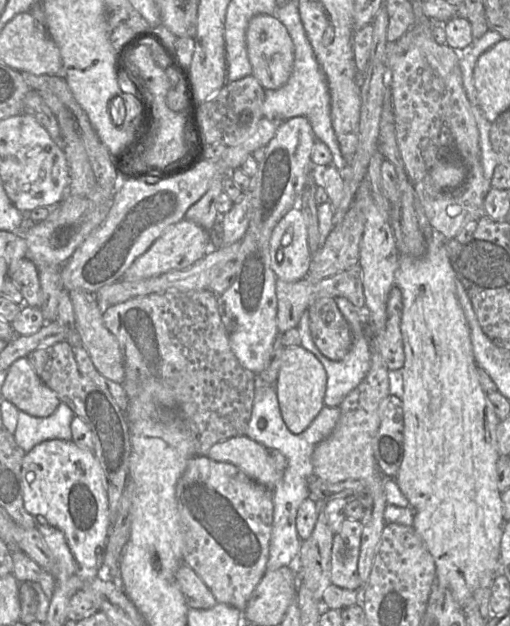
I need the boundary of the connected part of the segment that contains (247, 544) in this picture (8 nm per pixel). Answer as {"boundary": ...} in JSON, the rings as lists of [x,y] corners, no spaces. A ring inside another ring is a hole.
{"boundary":[[[193,456],[177,482],[176,499],[184,537],[183,563],[189,565],[203,580],[217,603],[244,610],[266,572],[273,523],[271,489],[231,463],[214,461],[207,456]]]}

